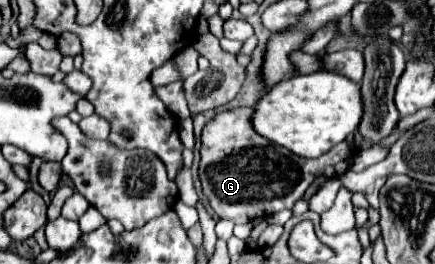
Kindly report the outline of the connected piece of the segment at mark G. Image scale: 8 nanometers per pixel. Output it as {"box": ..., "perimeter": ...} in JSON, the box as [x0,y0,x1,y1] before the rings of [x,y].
{"box":[198,106,356,224],"perimeter":[[[254,106],[236,108],[218,112],[204,126],[198,172],[202,192],[218,218],[232,218],[236,224],[246,224],[254,218],[272,216],[278,210],[292,208],[294,202],[304,196],[308,186],[316,182],[316,178],[326,176],[330,180],[348,172],[350,160],[356,152],[348,142],[334,146],[320,158],[300,158],[290,150],[262,138],[254,126],[250,126],[252,116]]]}

